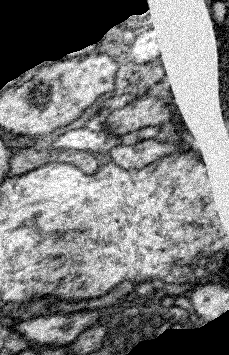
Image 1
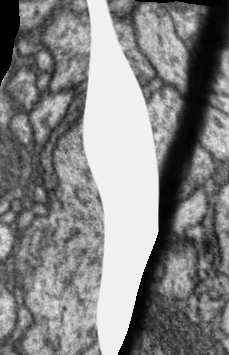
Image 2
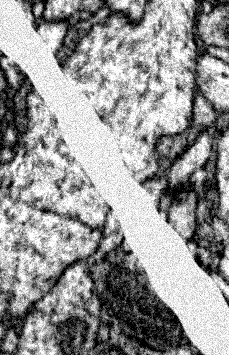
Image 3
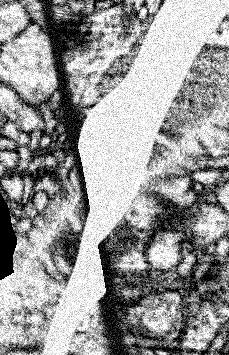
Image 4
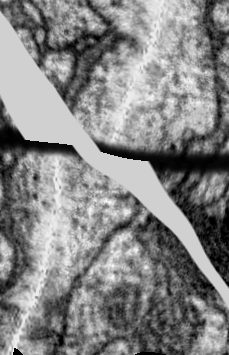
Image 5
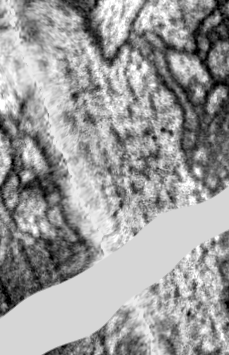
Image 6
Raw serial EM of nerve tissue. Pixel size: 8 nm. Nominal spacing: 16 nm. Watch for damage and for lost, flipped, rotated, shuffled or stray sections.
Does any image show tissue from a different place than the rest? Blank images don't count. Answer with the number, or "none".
4

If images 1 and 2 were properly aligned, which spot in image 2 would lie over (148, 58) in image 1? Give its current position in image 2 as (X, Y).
(223, 314)

